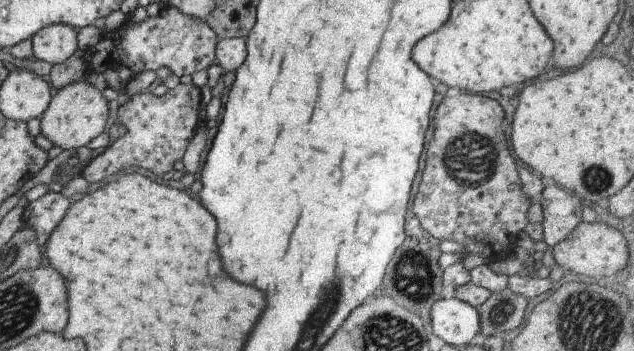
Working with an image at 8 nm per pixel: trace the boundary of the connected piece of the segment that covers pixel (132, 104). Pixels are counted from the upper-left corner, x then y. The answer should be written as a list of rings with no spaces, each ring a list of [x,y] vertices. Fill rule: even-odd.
[[[178,83],[161,96],[152,93],[134,95],[117,109],[116,120],[120,120],[126,132],[91,159],[79,175],[88,184],[96,185],[100,180],[114,178],[128,166],[138,166],[161,177],[173,169],[173,162],[181,159],[186,145],[194,136],[199,108],[200,91],[194,85]]]

